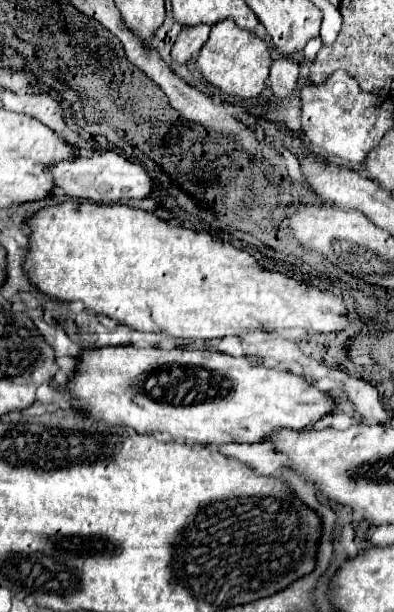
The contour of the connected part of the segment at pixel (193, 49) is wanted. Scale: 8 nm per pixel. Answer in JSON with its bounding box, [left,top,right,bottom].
[172,23,212,63]

